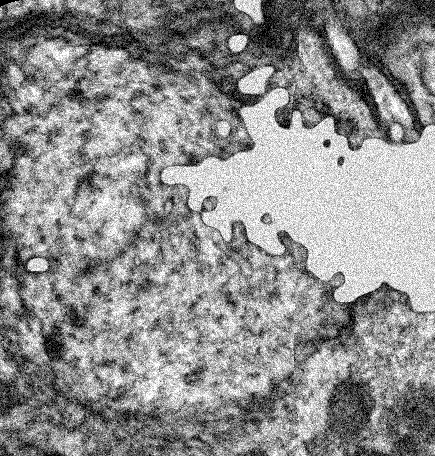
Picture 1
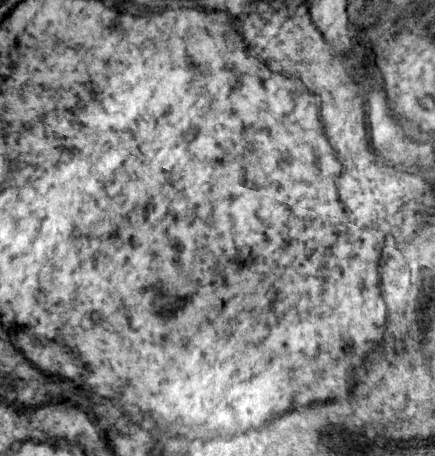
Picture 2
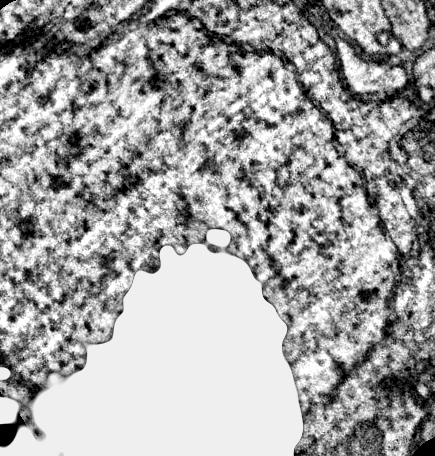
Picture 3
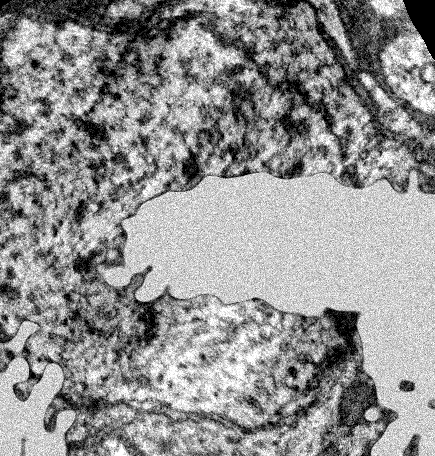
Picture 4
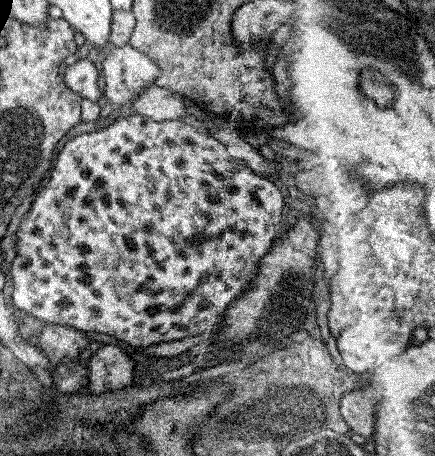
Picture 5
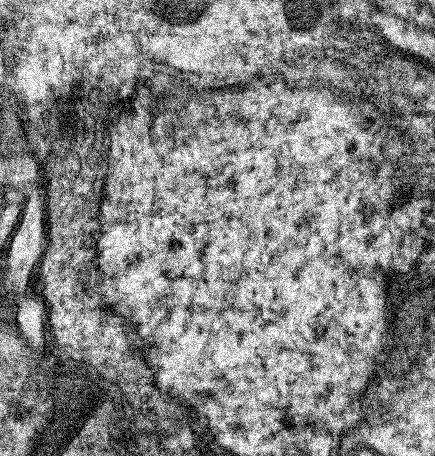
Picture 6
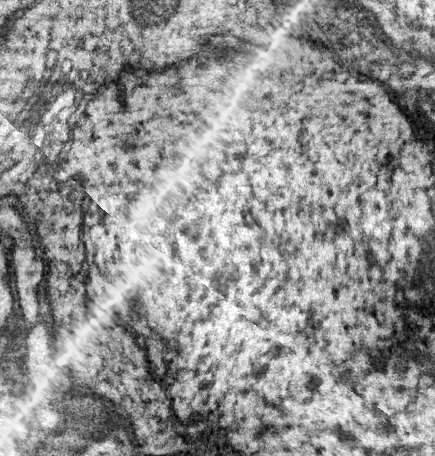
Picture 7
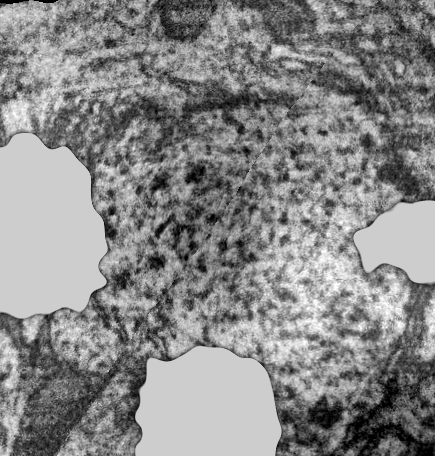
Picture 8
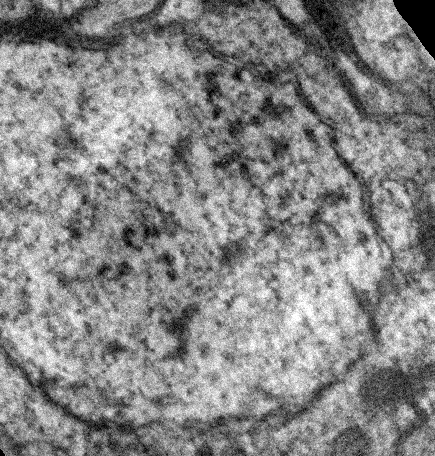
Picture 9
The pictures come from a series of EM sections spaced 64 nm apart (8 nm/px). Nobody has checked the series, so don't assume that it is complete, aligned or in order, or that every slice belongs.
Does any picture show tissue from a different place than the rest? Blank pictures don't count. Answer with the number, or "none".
5

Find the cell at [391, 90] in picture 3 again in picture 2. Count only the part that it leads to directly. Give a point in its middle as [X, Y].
[388, 138]

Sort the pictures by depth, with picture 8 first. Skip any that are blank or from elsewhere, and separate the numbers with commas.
8, 6, 1, 7, 4, 9, 2, 3

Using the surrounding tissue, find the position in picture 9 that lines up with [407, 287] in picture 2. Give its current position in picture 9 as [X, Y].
[407, 224]

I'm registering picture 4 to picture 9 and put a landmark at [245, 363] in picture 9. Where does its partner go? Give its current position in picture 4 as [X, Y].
[230, 370]

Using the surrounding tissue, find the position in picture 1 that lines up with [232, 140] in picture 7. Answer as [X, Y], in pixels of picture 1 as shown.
[227, 306]

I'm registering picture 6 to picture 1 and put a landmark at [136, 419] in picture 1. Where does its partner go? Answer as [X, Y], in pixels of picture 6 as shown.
[362, 91]

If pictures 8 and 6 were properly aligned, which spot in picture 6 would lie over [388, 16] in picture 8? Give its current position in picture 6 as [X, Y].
[372, 26]

